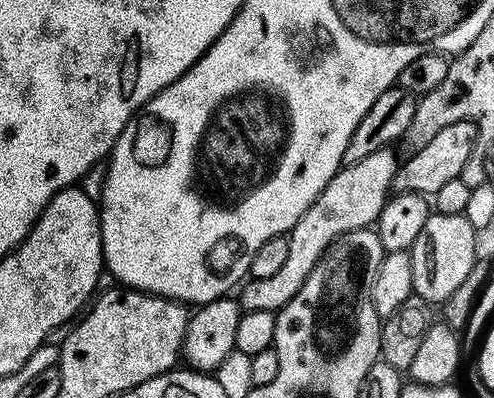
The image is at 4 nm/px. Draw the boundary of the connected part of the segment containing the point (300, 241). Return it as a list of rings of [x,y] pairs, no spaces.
[[[391,147],[377,149],[377,153],[369,153],[369,157],[361,157],[361,161],[353,161],[340,167],[338,173],[321,189],[321,193],[305,209],[305,213],[293,225],[287,235],[289,258],[285,266],[269,277],[251,279],[242,284],[243,292],[237,295],[237,302],[244,312],[273,311],[279,312],[289,305],[293,297],[305,285],[309,273],[313,273],[313,265],[321,261],[325,249],[337,237],[350,231],[361,231],[370,228],[376,222],[381,209],[386,205],[395,182],[395,174],[399,171],[400,156]]]

